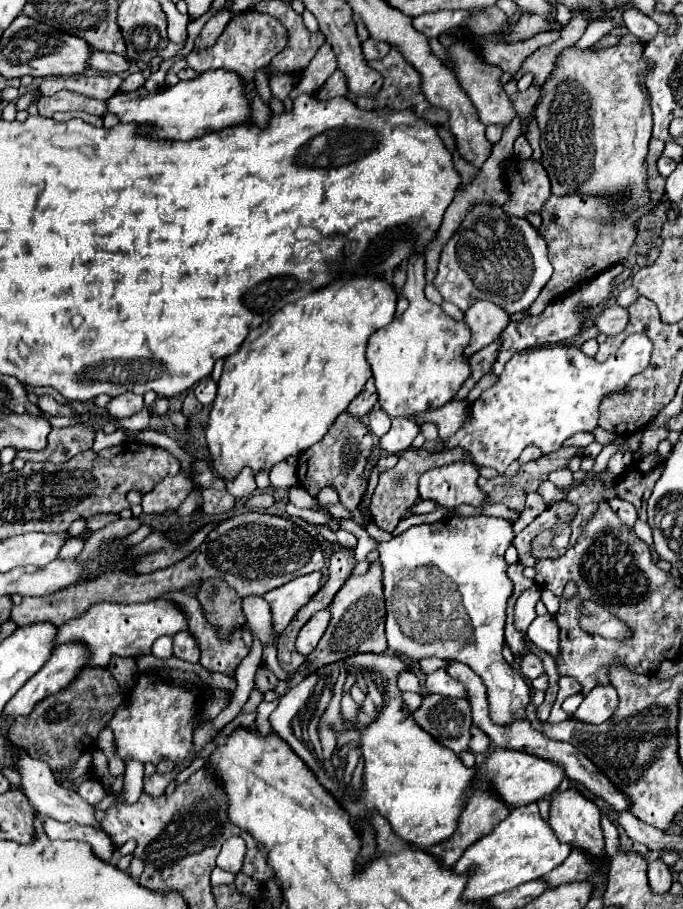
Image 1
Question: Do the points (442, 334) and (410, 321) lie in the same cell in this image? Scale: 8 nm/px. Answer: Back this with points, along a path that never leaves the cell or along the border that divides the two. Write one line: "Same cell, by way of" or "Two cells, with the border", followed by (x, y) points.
Same cell, by way of (426, 324)

